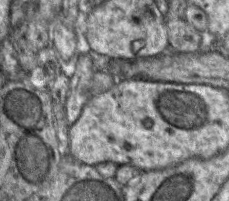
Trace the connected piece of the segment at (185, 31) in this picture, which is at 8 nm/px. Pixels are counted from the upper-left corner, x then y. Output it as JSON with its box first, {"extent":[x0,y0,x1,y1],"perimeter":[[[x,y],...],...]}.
{"extent":[166,17,201,53],"perimeter":[[[166,17],[169,50],[176,53],[195,53],[199,51],[201,34],[186,20]]]}

